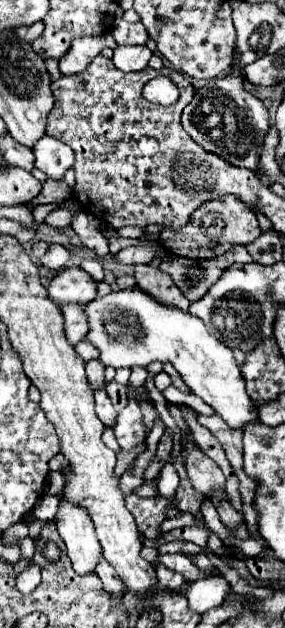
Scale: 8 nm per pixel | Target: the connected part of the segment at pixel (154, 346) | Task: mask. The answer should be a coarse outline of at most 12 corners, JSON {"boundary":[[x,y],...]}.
{"boundary":[[139,288],[89,302],[105,366],[171,362],[233,430],[259,422],[233,350]]}

